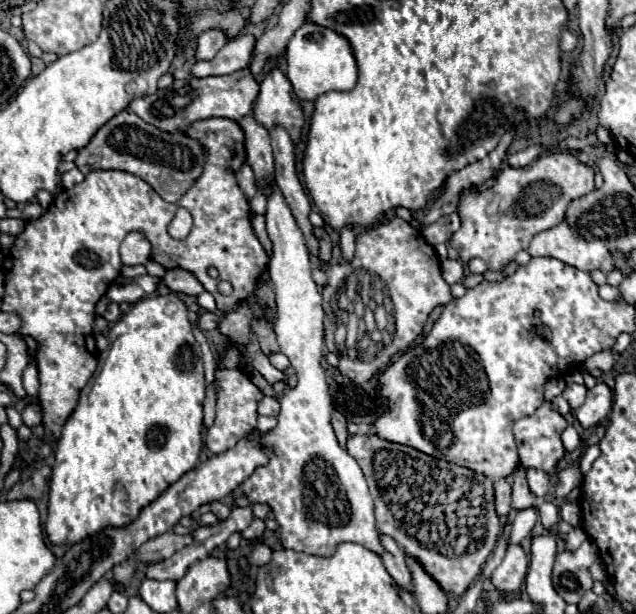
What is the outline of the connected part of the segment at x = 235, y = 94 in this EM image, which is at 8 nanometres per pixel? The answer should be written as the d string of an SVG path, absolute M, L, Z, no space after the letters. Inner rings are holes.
M249 67L223 75L223 77L189 77L183 81L173 81L169 89L159 89L153 95L139 97L129 103L129 107L151 125L157 125L163 131L169 133L183 133L185 127L189 127L193 121L209 119L209 117L227 117L233 121L241 121L243 115L249 115L253 109L253 101L259 95L259 81L251 73ZM221 89L221 91L217 91Z

